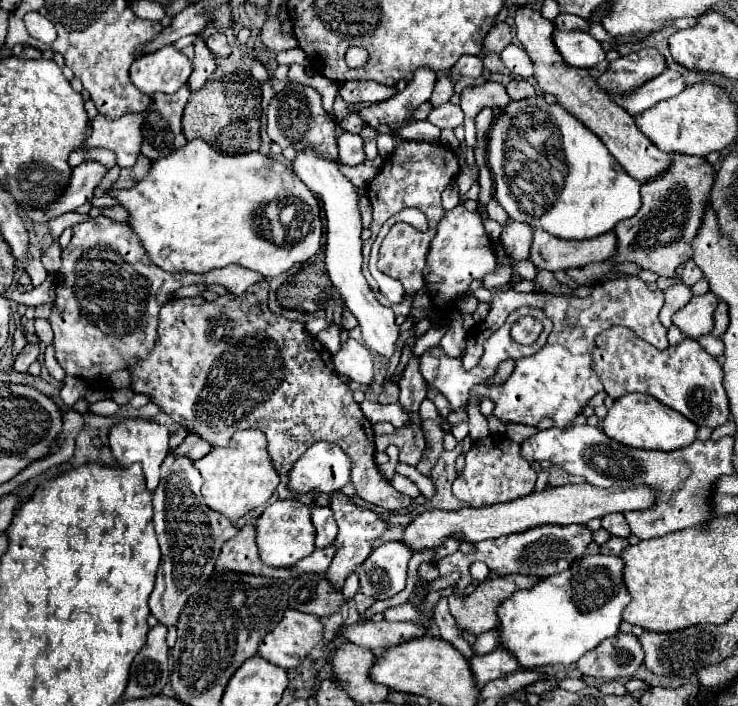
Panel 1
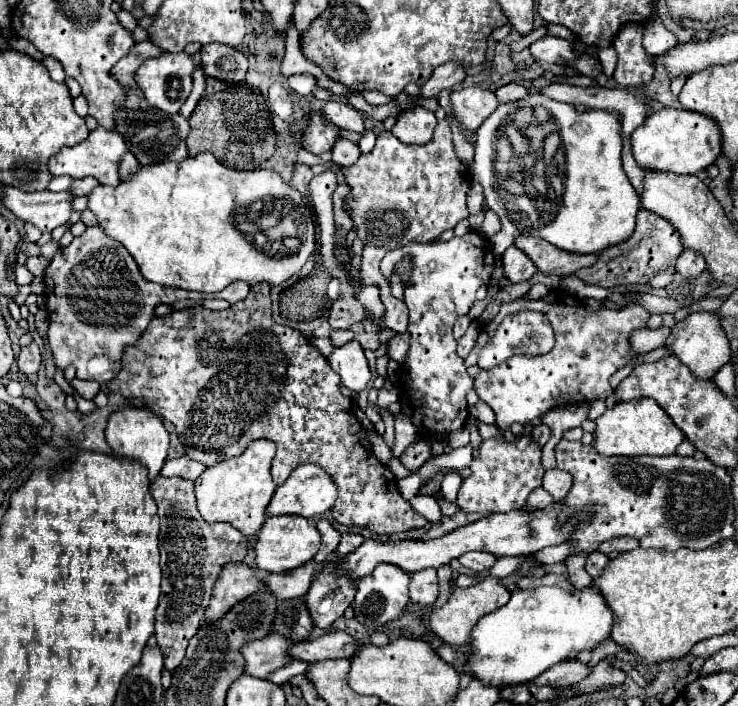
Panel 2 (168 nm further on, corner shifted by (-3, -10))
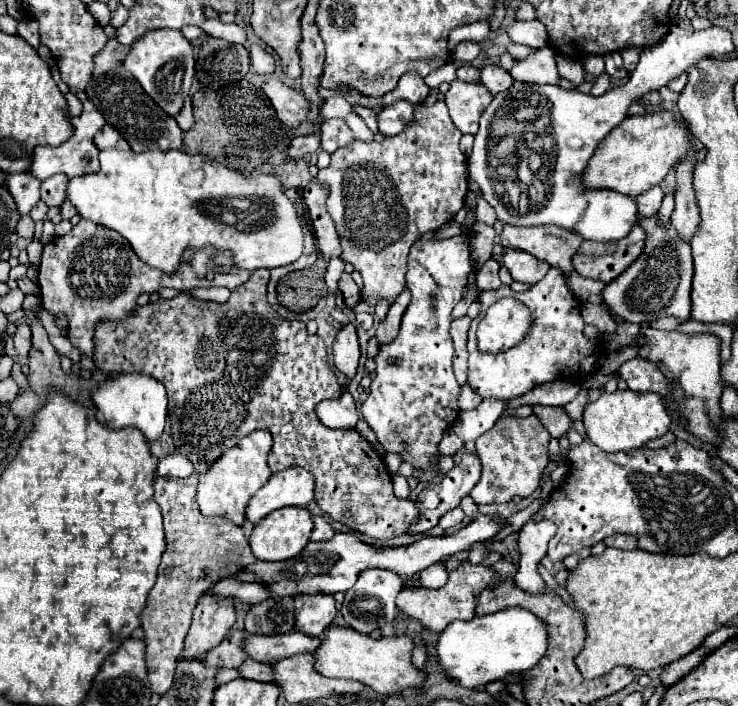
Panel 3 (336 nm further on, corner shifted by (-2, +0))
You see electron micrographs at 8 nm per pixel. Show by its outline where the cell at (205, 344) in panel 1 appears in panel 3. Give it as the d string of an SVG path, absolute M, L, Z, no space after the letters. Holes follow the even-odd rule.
M255 270L251 274L251 278L241 286L237 288L231 298L225 302L225 304L217 304L217 302L209 302L209 300L195 300L187 294L181 294L173 300L159 300L159 302L151 302L147 306L137 306L137 314L131 314L127 316L125 320L119 320L119 322L101 322L97 326L97 332L95 332L95 364L99 370L107 372L109 376L113 374L121 374L121 372L137 372L137 374L145 374L145 376L153 376L157 378L159 382L163 382L163 386L167 388L167 396L169 396L169 416L173 422L179 422L181 426L181 434L173 434L173 444L177 448L179 454L185 454L197 472L205 472L207 466L217 460L227 448L233 448L243 436L251 434L251 430L257 430L257 428L265 428L271 432L273 436L273 449L271 449L268 455L268 465L272 473L277 473L279 470L285 470L289 466L303 466L307 468L309 472L313 472L315 476L315 484L317 484L317 496L315 496L315 502L319 504L319 508L323 512L327 512L333 520L341 522L341 524L347 524L351 530L357 530L357 532L363 532L363 534L369 534L373 538L391 538L391 536L399 536L399 534L405 534L409 524L413 524L415 520L419 520L419 510L417 510L417 504L409 498L397 498L393 494L393 482L391 482L391 474L387 476L387 466L383 462L383 456L367 442L361 438L361 434L357 430L343 430L343 428L327 428L319 418L317 418L317 412L315 412L315 406L321 402L321 400L337 400L341 398L343 390L337 382L337 376L335 372L329 368L327 364L327 352L325 352L325 344L319 336L309 336L307 330L305 330L305 322L291 322L291 320L285 320L281 318L267 302L267 282L269 282L269 270Z

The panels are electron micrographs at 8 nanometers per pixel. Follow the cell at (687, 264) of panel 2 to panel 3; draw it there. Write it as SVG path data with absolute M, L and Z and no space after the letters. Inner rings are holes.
M681 160L677 166L677 196L675 196L675 210L671 216L671 226L675 228L677 236L687 242L693 240L701 224L691 180L693 180L693 162Z

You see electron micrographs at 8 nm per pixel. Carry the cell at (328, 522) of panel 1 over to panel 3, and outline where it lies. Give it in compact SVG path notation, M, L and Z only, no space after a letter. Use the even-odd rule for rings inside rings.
M313 518L313 522L315 522L315 528L313 528L313 534L311 534L311 540L325 542L325 540L333 538L335 530L331 528L331 524L325 518Z

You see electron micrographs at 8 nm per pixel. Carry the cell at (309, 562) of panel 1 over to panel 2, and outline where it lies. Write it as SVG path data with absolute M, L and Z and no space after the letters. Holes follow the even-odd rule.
M312 560L304 566L300 566L298 570L262 576L264 584L268 586L268 592L274 594L278 600L304 596L312 584L312 578L314 578L314 562Z

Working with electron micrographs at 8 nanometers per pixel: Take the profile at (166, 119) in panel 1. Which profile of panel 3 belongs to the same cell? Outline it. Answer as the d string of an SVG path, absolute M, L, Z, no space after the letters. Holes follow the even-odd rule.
M109 40L105 50L101 50L95 56L95 68L93 68L93 80L89 82L85 94L87 98L99 108L99 112L105 116L105 120L121 132L121 136L129 142L133 150L181 150L183 146L183 130L175 122L173 116L163 112L153 98L149 98L141 84L131 78L123 62L129 54L131 46L119 44L117 40Z

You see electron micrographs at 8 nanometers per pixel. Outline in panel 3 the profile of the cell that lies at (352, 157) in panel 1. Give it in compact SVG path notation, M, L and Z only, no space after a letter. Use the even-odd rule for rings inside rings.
M331 118L321 124L321 148L327 150L329 154L345 144L351 144L353 140L355 138L349 126L341 118Z

